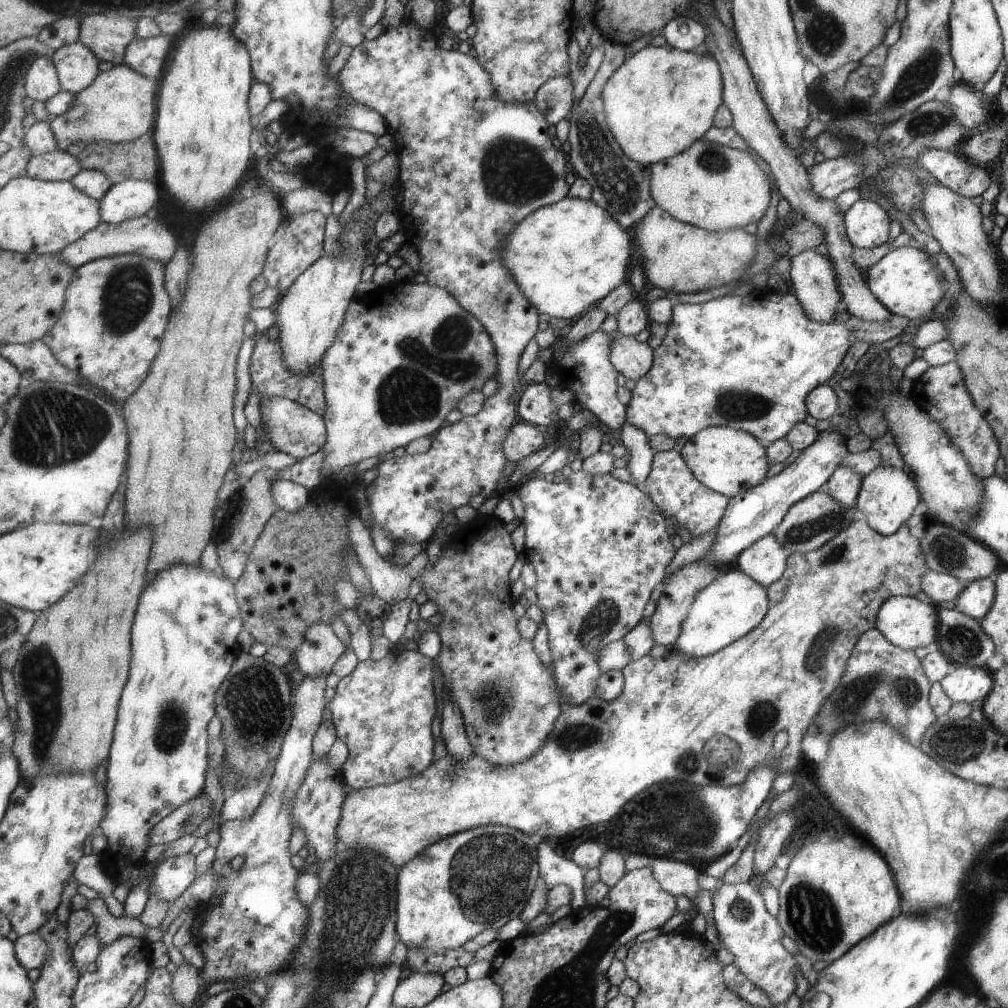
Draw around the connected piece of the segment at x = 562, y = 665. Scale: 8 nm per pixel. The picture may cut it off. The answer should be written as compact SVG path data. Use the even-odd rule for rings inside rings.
M580 469L576 472L573 471L565 480L559 483L552 483L544 478L529 476L513 488L512 491L520 498L524 508L522 517L520 518L525 536L524 549L522 552L523 556L525 556L529 560L528 562L531 563L531 566L533 566L536 576L536 582L532 588L537 596L536 605L539 606L543 612L542 622L548 632L548 645L552 658L551 672L554 674L559 692L566 697L567 702L564 707L574 707L580 705L582 702L588 701L588 698L595 697L593 694L593 692L595 692L595 686L597 686L595 681L601 674L598 666L600 648L607 645L608 642L621 639L639 624L641 614L643 614L643 606L647 604L651 590L653 590L659 582L665 580L664 576L674 557L673 552L675 552L675 548L671 546L669 536L667 536L667 532L665 532L667 528L665 528L663 513L657 510L657 507L652 503L652 499L645 494L641 486L621 482L613 478L610 472L592 475Z

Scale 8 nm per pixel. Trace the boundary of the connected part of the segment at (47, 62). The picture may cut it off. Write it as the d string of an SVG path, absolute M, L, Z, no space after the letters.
M39 57L30 68L26 82L28 96L46 103L62 91L59 73L54 59Z

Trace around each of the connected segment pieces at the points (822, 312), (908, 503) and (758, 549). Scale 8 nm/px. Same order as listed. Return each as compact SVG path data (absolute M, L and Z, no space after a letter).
M815 248L801 251L790 259L789 276L790 291L798 298L805 314L818 323L833 323L838 313L836 308L842 304L833 263L827 255L817 254Z
M877 465L860 480L860 487L854 500L858 517L862 518L879 534L890 535L900 528L901 524L913 514L915 504L919 502L919 494L915 490L913 480L904 470Z
M773 532L758 538L753 544L743 550L734 565L744 571L749 578L766 587L775 582L786 567L786 556L782 544L774 537Z

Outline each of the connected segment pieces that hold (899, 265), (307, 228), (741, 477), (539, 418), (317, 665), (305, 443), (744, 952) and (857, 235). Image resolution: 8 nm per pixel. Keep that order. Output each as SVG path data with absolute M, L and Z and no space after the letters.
M912 243L889 251L867 269L868 289L888 309L891 315L899 315L909 320L927 314L941 300L946 290L943 275L936 268L933 254L929 254Z
M309 211L299 218L288 219L278 234L276 241L268 252L262 274L267 285L286 293L291 285L314 263L323 256L327 216L321 211Z
M724 426L701 429L695 436L688 438L679 453L688 469L702 484L728 498L759 485L771 465L767 457L767 447L760 439L748 432Z
M544 381L527 385L517 401L519 419L532 425L559 423L559 418L553 413L555 405L549 397L550 390L551 387Z
M317 623L306 632L305 642L295 652L293 663L305 678L317 680L333 672L333 666L347 648L349 645L343 644L329 625Z
M271 397L260 402L262 423L277 451L301 460L315 454L324 447L328 439L326 420L301 403L287 397Z
M753 881L747 883L721 883L710 896L712 917L720 946L733 954L733 964L745 978L758 989L768 994L774 1007L787 1000L795 990L795 971L799 968L783 945L781 939L784 930L776 917L772 917L765 908L762 894Z
M858 199L844 211L844 229L858 249L870 249L887 241L891 219L874 201Z

